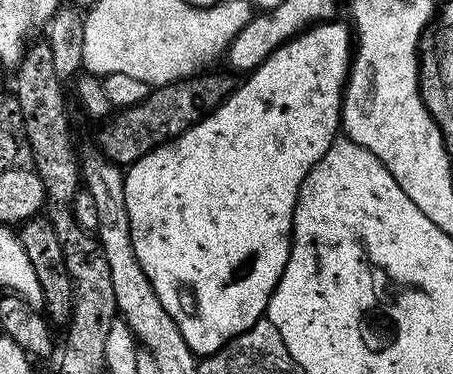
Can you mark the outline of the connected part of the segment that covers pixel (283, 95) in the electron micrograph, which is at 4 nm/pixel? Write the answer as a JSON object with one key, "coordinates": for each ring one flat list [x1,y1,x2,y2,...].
{"coordinates":[[327,20,321,24,311,25,302,31,295,38,289,38,283,46,278,46,271,52,269,58,265,58,256,69,249,71,245,75,246,78,237,83,234,91,216,107,211,114,201,118,195,126,188,127,180,136,171,138,165,142,163,146,158,146,152,152,148,152,144,156,140,156,140,160,136,160,125,171,126,183,124,184,124,200,128,200,128,220,132,228,132,248,136,248,136,260,140,260,140,268,144,268,144,276,148,276,148,280,152,284,152,288,156,288,156,296,160,296,160,304,164,304,164,308,168,308,168,316,172,316,172,320,176,320,176,328,180,328,180,336,184,336,184,340,188,344,188,348,196,356,205,356,214,354,226,342,230,342,236,336,240,336,240,332,248,332,248,328,252,328,252,324,256,324,265,315,268,308,268,300,272,296,272,292,276,288,276,284,280,280,280,276,284,272,284,268,288,264,288,256,290,255,290,243,294,233,294,209,296,208,296,200,298,199,298,189,304,180,304,176,308,176,308,172,312,172,312,168,316,164,316,160,320,160,320,156,324,156,324,152,328,152,328,148,339,137,340,127,342,125,342,95,346,89,346,80,350,76,350,64,352,61,352,30,345,21]]}

